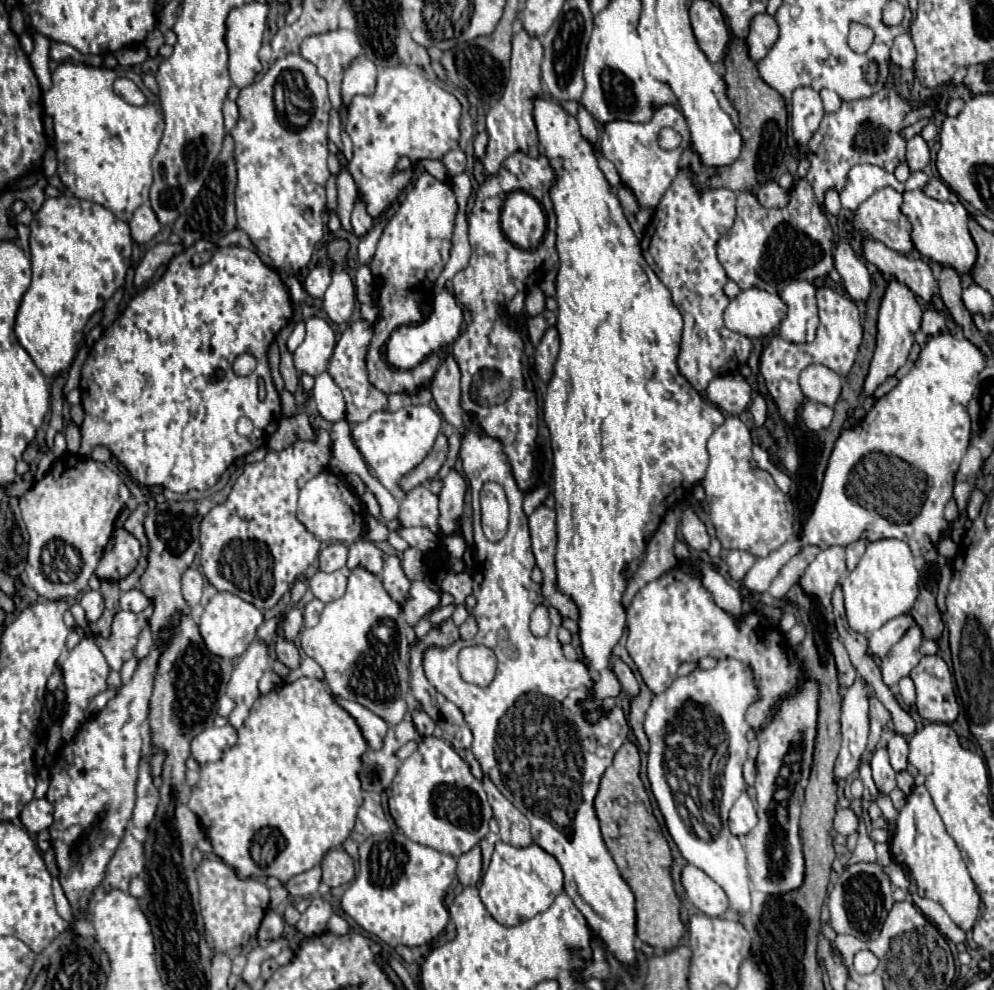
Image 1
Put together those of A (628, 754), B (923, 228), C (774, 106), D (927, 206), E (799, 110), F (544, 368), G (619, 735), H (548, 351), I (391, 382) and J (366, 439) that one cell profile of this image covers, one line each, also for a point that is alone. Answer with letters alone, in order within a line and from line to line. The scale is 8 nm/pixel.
A
B D
C
E
F H
G
I
J

